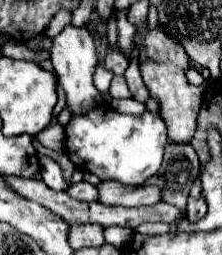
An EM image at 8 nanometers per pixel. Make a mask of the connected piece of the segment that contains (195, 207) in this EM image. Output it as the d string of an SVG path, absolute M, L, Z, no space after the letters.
M196 180L196 186L192 186L190 196L188 196L186 216L190 222L198 222L204 214L206 214L206 206L204 206L204 198L200 196L200 180Z

